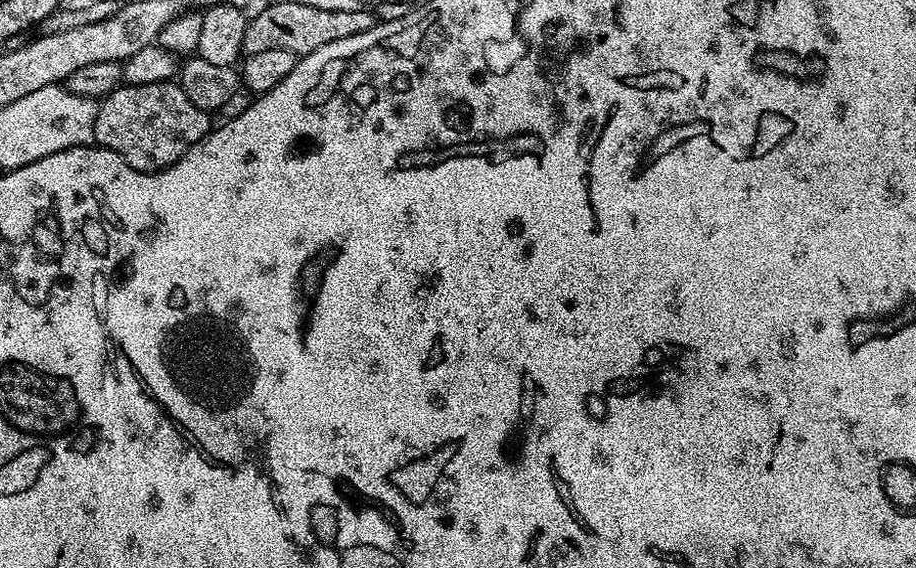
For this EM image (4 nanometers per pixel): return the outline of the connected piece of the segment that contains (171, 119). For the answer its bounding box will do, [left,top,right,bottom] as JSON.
[94,80,214,172]

